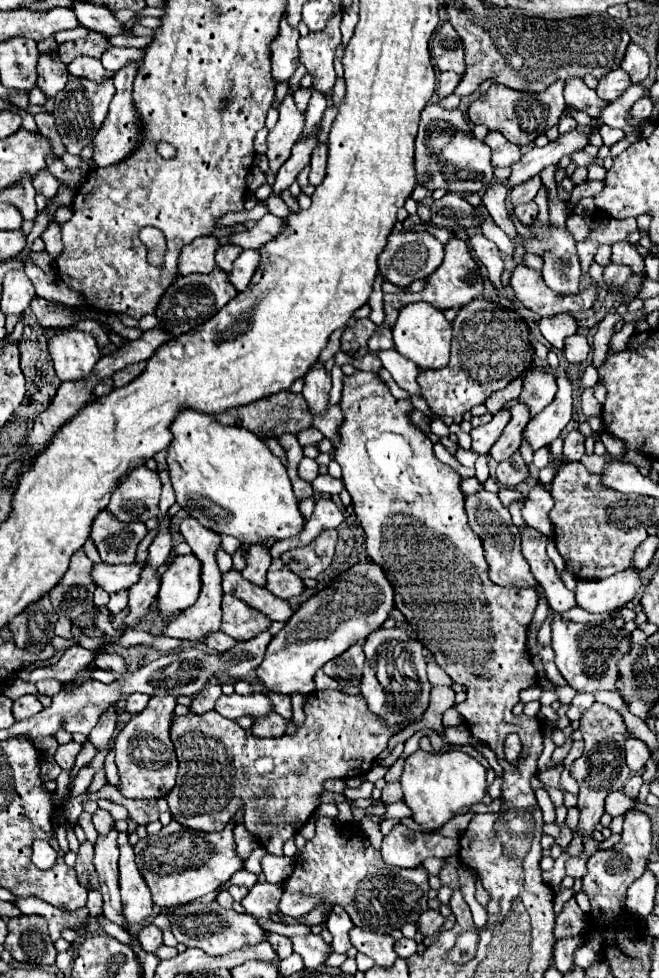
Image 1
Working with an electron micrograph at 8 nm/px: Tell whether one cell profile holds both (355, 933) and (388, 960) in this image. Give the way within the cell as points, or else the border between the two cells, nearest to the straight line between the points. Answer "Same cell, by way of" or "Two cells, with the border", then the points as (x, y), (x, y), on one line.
Same cell, by way of (375, 944)

